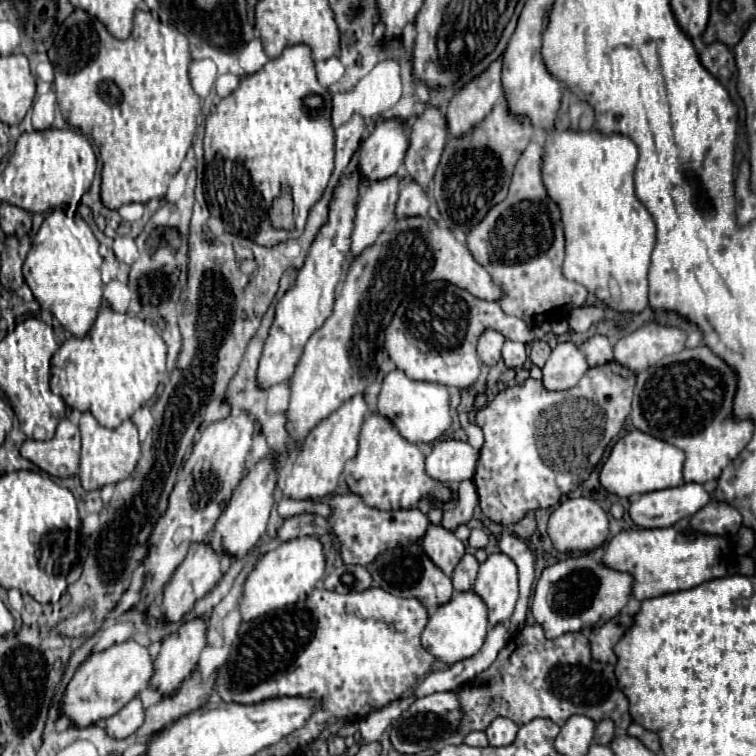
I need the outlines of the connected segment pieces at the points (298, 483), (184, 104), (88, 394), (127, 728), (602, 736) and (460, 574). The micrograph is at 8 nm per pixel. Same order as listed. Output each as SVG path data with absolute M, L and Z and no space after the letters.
M363 393L345 401L335 413L323 419L305 439L301 453L293 461L291 473L285 481L283 495L293 499L323 499L335 493L343 465L357 455L357 439L361 425L369 413L369 403Z
M161 4L161 7L153 7L153 11L149 9L147 5L147 11L143 11L137 8L133 19L133 29L131 35L125 39L125 41L119 41L115 39L101 21L89 17L83 9L75 9L61 25L57 37L55 37L55 43L49 51L49 59L53 63L53 69L55 69L55 81L53 81L53 89L57 93L57 105L65 117L65 121L73 127L79 127L81 131L85 133L91 133L91 137L95 139L95 143L99 145L99 151L101 151L101 161L103 161L103 173L101 173L101 201L107 209L119 209L121 205L127 205L127 203L147 203L153 199L159 200L160 207L165 202L165 195L167 193L167 187L173 179L173 175L177 175L179 167L193 143L193 135L195 135L195 126L198 126L199 113L201 113L201 105L204 105L208 101L209 95L205 99L201 99L193 87L191 87L191 79L187 75L187 69L191 65L191 61L195 59L211 59L211 57L193 57L193 51L191 51L191 45L189 45L189 39L187 35L179 33L179 29L169 21L169 11Z
M103 307L97 315L95 325L83 339L71 337L52 357L50 389L63 397L68 407L77 411L91 411L103 427L117 427L155 395L155 389L165 375L165 359L167 347L151 323L127 313L117 313L111 307Z
M135 697L119 713L107 719L107 727L105 727L107 735L113 739L127 739L143 725L143 719L145 719L145 711L141 707L141 701Z
M603 719L601 723L597 723L597 729L595 729L595 743L599 745L609 745L615 737L615 725L611 719Z
M469 553L459 561L459 565L455 567L455 573L451 577L453 587L455 587L457 593L471 591L475 579L477 579L477 567L479 567L477 559L473 555L469 555Z

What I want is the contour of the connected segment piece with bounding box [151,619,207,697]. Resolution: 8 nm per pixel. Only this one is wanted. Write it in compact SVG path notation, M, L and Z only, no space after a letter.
M193 619L183 623L177 633L169 635L161 643L161 651L153 663L151 687L163 697L175 695L181 683L195 669L205 647L205 631L205 619Z

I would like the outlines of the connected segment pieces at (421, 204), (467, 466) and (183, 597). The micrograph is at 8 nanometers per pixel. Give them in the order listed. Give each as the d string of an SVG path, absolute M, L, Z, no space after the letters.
M409 181L405 189L399 193L395 219L405 219L405 215L427 215L427 209L429 209L429 199L425 191L415 181Z
M437 441L425 461L427 475L435 481L457 485L465 479L473 479L477 457L479 451L465 441Z
M193 543L193 547L189 547L189 553L187 557L183 559L183 563L175 569L171 581L167 583L165 587L165 593L163 593L163 601L161 601L161 619L163 623L177 623L181 621L187 613L193 611L195 603L205 597L215 585L217 581L221 579L221 569L219 569L219 561L221 561L221 555L215 553L209 543Z

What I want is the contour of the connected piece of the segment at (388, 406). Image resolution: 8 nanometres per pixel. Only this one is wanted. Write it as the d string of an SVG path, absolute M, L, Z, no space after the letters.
M399 369L391 371L383 379L375 411L379 415L385 415L387 419L393 419L393 423L399 429L401 437L409 439L411 443L433 443L451 425L449 391L447 391L447 387L439 385L439 383L413 381L403 371L399 371Z

